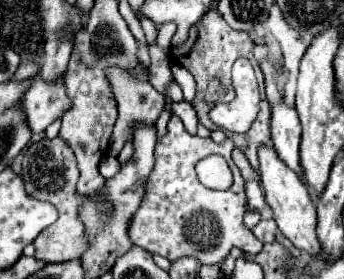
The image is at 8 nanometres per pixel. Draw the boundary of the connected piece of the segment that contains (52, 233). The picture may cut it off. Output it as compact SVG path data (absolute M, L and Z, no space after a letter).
M40 139L36 145L30 145L26 149L24 161L22 161L22 177L24 177L24 189L30 193L30 197L36 197L38 201L48 201L58 211L58 221L50 225L46 231L42 231L36 241L36 259L44 259L48 263L64 263L78 259L88 243L84 239L84 225L78 219L78 205L86 199L76 193L76 181L78 181L78 167L76 157L72 149L60 139Z

